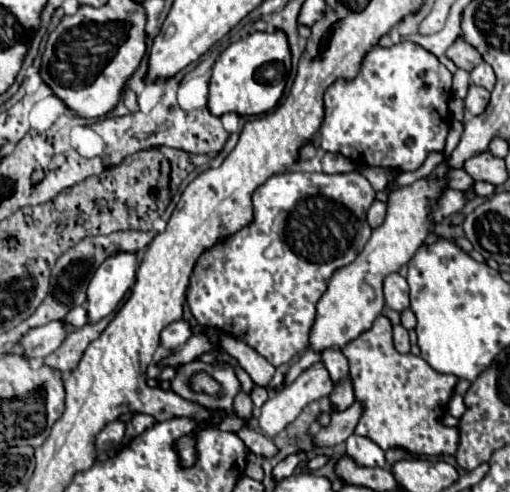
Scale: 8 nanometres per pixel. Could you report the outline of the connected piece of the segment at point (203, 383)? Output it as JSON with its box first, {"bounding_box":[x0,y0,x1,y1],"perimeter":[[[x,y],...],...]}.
{"bounding_box":[190,371,222,395],"perimeter":[[[204,371],[192,375],[190,386],[195,392],[203,392],[209,395],[218,395],[222,391],[220,384],[208,375],[208,373],[204,373]]]}

